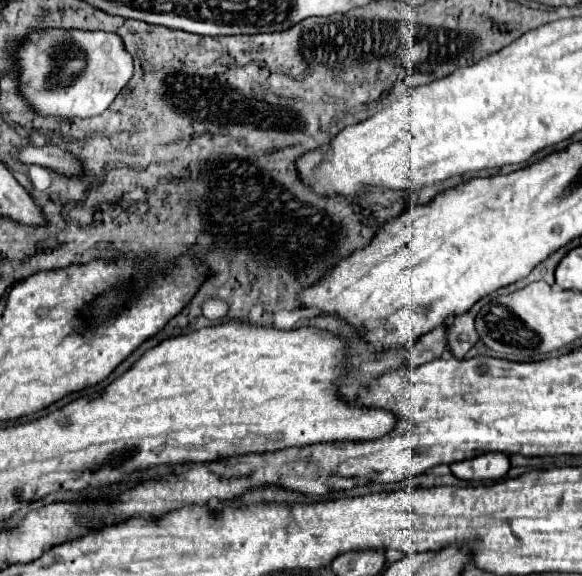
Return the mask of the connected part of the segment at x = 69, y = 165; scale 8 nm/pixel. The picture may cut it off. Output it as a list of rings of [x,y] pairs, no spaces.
[[[27,146],[27,148],[21,148],[19,160],[27,162],[27,164],[39,164],[39,166],[53,168],[53,170],[65,174],[65,176],[73,176],[73,174],[79,172],[77,160],[69,152],[65,152],[57,146],[43,146],[43,148]]]

